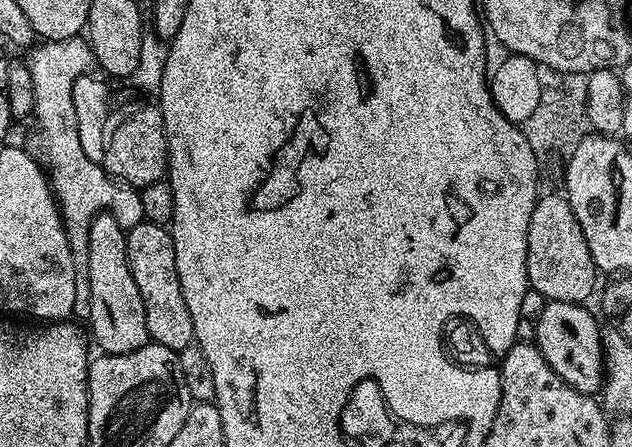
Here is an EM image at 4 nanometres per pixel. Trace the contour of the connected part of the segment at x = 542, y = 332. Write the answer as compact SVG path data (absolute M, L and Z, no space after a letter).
M547 302L544 312L540 312L533 323L532 338L556 376L563 378L581 394L594 396L604 386L604 330L603 327L598 327L597 320L586 309L585 305L577 302Z

